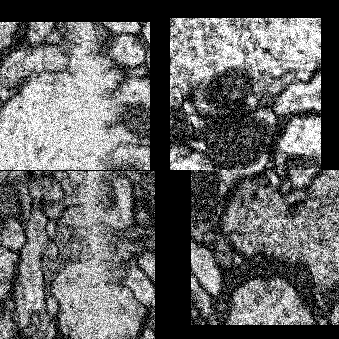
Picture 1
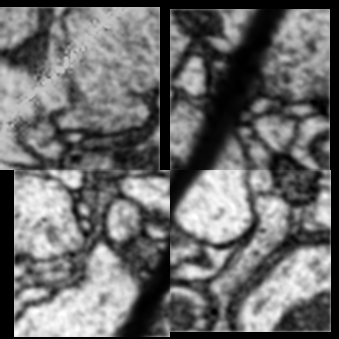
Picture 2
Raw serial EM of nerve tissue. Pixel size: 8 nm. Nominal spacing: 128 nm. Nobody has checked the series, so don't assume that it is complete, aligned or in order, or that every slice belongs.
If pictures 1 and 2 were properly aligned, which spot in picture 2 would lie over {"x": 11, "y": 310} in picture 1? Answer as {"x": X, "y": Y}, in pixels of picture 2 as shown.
{"x": 36, "y": 311}

